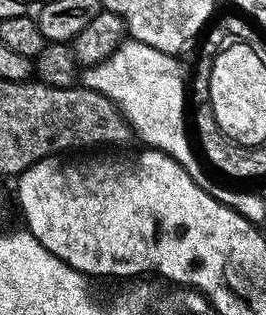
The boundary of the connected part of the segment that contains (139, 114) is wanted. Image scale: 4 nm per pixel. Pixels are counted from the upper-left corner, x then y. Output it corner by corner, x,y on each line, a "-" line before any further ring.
122,40
104,61
85,71
84,85
88,90
103,94
121,110
131,131
137,138
139,136
143,145
172,156
194,182
207,187
209,181
188,140
184,120
186,82
182,79
181,68
174,61
175,55
159,54
156,48
147,47
142,42

